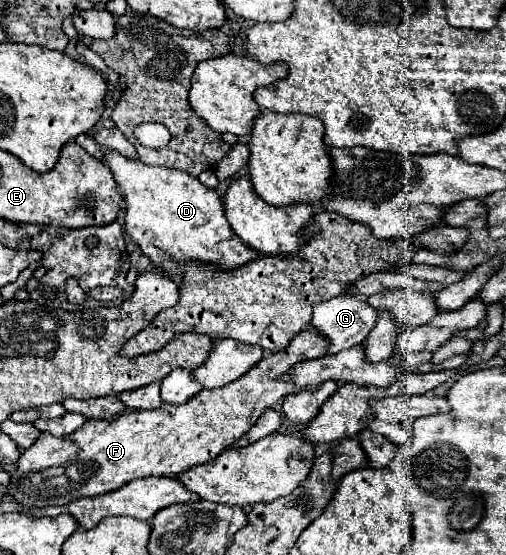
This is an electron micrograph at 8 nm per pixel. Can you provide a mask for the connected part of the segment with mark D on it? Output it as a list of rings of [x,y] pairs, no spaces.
[[[106,152],[104,162],[110,166],[114,180],[126,204],[126,232],[140,250],[154,262],[204,260],[224,270],[246,264],[260,254],[240,242],[224,218],[220,196],[206,188],[198,178],[182,170],[148,166],[140,160],[126,160],[118,152]]]

